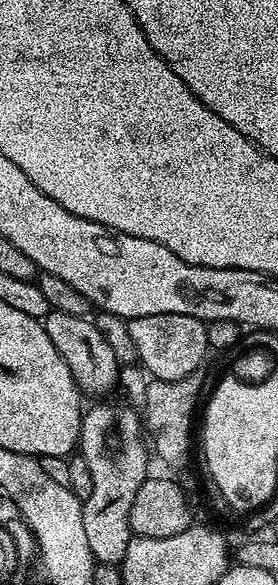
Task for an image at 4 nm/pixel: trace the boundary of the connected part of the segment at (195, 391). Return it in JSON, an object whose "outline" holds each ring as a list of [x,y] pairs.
{"outline":[[[201,370],[188,373],[188,377],[180,377],[180,381],[164,381],[154,379],[146,387],[146,396],[142,399],[140,414],[144,420],[144,431],[152,444],[152,451],[166,463],[174,467],[182,467],[190,459],[190,434],[195,434],[194,410],[199,410],[202,395]]]}

